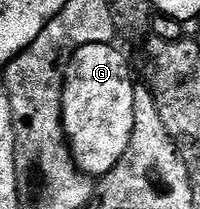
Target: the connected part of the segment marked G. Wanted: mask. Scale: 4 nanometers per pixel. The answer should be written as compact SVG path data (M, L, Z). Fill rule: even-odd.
M91 44L82 46L72 55L72 63L64 77L64 132L68 136L68 146L76 160L76 167L87 176L99 178L105 176L122 154L130 146L130 134L134 130L134 90L132 72L128 69L128 60L112 44Z

